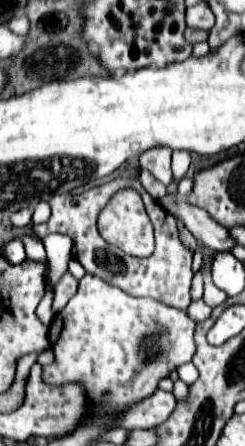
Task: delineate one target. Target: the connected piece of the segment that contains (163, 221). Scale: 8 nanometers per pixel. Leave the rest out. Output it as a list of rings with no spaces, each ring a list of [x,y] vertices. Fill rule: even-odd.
[[[116,178],[104,186],[96,186],[88,192],[82,194],[64,194],[64,196],[56,196],[50,200],[52,206],[52,216],[48,222],[44,224],[34,224],[32,226],[32,234],[36,238],[44,238],[46,234],[58,232],[58,234],[66,234],[72,238],[74,246],[72,246],[72,256],[86,268],[86,272],[96,274],[98,278],[102,278],[104,282],[122,288],[124,292],[132,294],[132,296],[146,296],[146,298],[154,298],[166,306],[178,308],[178,310],[188,310],[190,306],[190,282],[192,282],[192,252],[186,250],[178,238],[178,228],[176,228],[176,218],[170,216],[158,200],[154,200],[144,186],[140,184],[140,180],[126,180],[126,178]],[[124,188],[132,188],[136,190],[146,206],[148,216],[152,218],[154,224],[154,232],[156,232],[156,250],[150,258],[132,258],[128,254],[124,254],[122,250],[118,250],[116,246],[110,246],[96,228],[96,220],[98,220],[98,208],[104,208],[108,204],[108,200]]]

